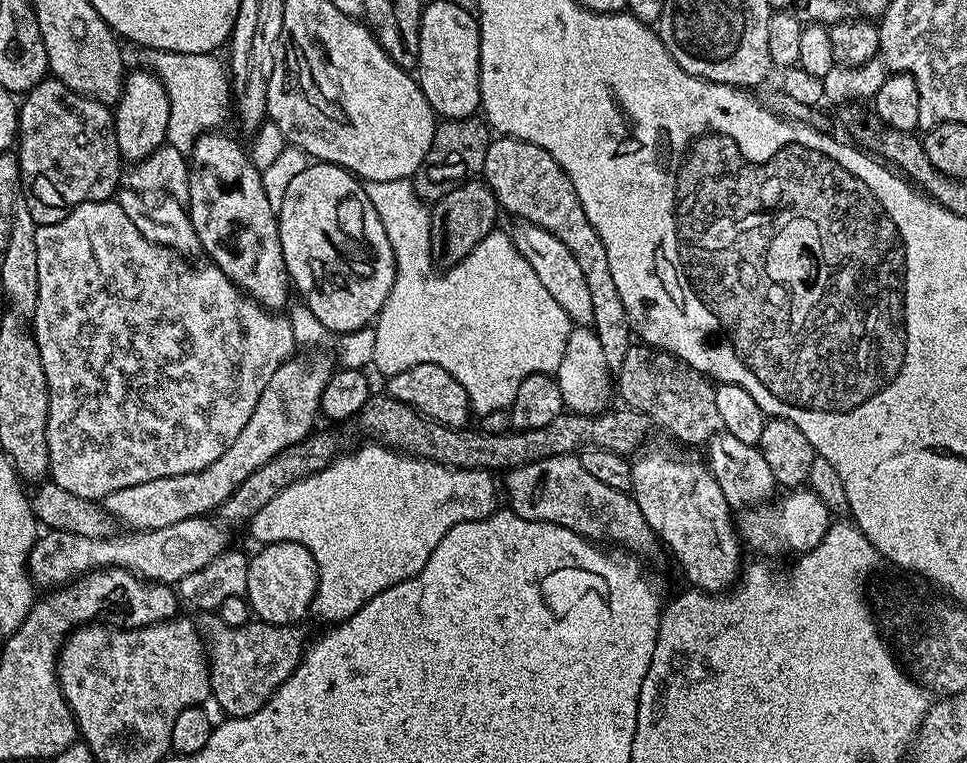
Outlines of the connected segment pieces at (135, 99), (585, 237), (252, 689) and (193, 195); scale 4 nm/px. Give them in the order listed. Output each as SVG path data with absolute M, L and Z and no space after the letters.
M147 70L129 71L124 78L124 89L120 101L114 106L116 118L116 141L121 161L135 162L150 158L168 138L170 126L170 98L156 77L156 73Z
M500 136L488 145L482 179L490 186L497 205L503 211L505 208L510 215L520 216L516 218L521 221L550 230L550 234L554 234L554 238L561 240L566 250L574 254L590 292L593 306L590 327L596 333L598 342L602 342L602 354L606 354L609 369L620 369L622 362L626 362L626 350L630 350L634 343L634 329L628 322L626 306L622 306L618 286L614 286L614 278L610 278L610 258L606 258L606 246L602 246L598 230L586 218L586 210L582 210L582 202L578 202L578 194L564 168L558 166L558 162L554 162L542 146L516 140L512 136Z
M204 610L195 617L194 623L204 638L204 647L208 653L208 673L214 698L219 701L228 718L234 716L253 716L268 699L276 693L276 688L294 674L300 665L300 659L306 651L303 627L295 624L270 625L261 622L249 622L240 628L231 628L222 622L219 614Z
M223 131L208 132L196 141L188 162L188 202L186 205L190 222L198 234L203 255L215 264L230 282L234 282L250 298L269 310L284 310L289 307L288 267L282 254L280 221L274 200L264 189L265 177L252 165L252 157L232 136L223 136Z

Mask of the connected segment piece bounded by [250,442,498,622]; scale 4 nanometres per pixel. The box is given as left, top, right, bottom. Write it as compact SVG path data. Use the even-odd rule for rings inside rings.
M364 442L361 448L356 448L353 452L346 452L337 455L336 459L327 464L322 471L286 486L286 490L282 490L282 494L278 494L278 498L270 498L270 502L266 502L266 506L262 506L262 510L258 510L258 514L250 521L252 536L257 540L257 545L263 546L280 542L300 543L314 556L314 562L317 563L318 584L311 611L315 614L317 612L324 620L332 620L328 622L348 620L367 600L382 594L382 590L386 590L398 582L406 582L410 578L414 578L422 570L422 566L426 566L430 554L434 554L434 546L438 546L438 542L442 542L442 538L446 538L446 530L454 530L454 526L458 526L464 520L486 518L498 508L498 504L496 504L498 484L497 481L496 484L492 481L493 473L491 471L479 468L450 468L447 464L436 464L433 460L420 460L416 456L401 454L395 448L386 448L375 442Z

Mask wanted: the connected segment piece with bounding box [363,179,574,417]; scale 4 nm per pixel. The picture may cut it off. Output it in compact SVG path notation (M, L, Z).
M411 179L391 180L390 182L366 180L363 181L363 185L366 190L366 198L370 198L371 204L374 205L374 210L378 210L378 214L382 218L382 226L386 226L386 238L390 238L390 246L394 250L394 262L396 263L394 286L374 321L376 333L374 334L371 367L373 369L377 368L382 374L381 377L387 378L394 374L402 374L402 370L410 370L410 366L422 366L423 364L442 366L442 370L446 370L451 376L458 378L458 382L462 384L462 390L466 390L468 401L472 403L473 413L477 417L481 417L490 414L491 411L511 409L514 402L514 394L518 394L518 386L522 386L522 382L526 378L530 378L530 374L538 374L539 372L555 374L562 362L562 354L566 354L566 342L574 324L568 319L566 310L562 310L562 307L558 306L557 302L554 302L553 295L542 286L541 279L534 274L534 270L531 269L526 258L518 252L511 235L507 231L493 230L487 238L482 242L478 242L478 246L474 246L472 253L465 257L464 260L451 265L447 270L444 270L441 276L432 276L432 266L434 267L434 259L432 257L432 214L429 205L421 200L420 195L416 193L415 183Z

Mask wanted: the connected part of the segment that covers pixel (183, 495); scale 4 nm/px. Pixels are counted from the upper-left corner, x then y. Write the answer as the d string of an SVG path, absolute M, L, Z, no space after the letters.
M287 360L278 368L274 378L270 378L258 406L254 406L254 414L250 414L250 422L246 422L246 430L234 438L218 462L210 462L210 466L190 474L154 478L154 482L138 482L138 486L114 490L102 501L104 511L113 521L129 524L128 528L132 530L171 526L176 522L186 522L186 518L207 517L215 513L228 501L230 494L234 494L234 490L238 490L254 470L258 470L258 466L266 466L266 462L282 450L313 435L322 390L326 390L326 382L333 371L334 364L328 360Z

